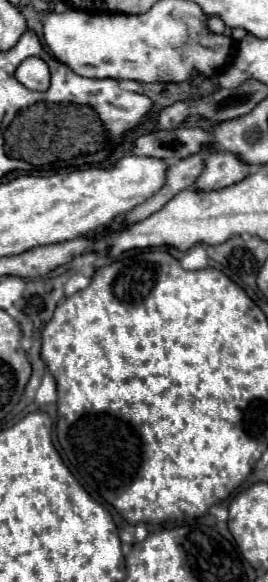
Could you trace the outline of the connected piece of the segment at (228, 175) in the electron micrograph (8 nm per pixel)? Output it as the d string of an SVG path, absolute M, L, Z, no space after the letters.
M210 154L206 158L206 168L196 180L196 188L200 190L218 190L232 186L244 180L250 174L250 166L240 162L236 154Z

